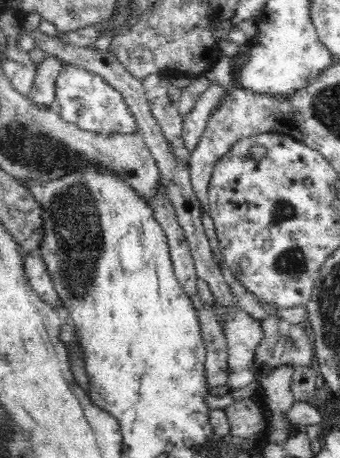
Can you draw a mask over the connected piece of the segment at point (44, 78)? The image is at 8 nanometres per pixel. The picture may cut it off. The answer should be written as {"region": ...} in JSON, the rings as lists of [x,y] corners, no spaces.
{"region":[[[46,55],[44,61],[36,65],[37,74],[28,95],[29,101],[33,101],[41,107],[42,105],[49,109],[52,107],[54,97],[56,97],[56,80],[62,69],[62,63],[62,60]]]}

